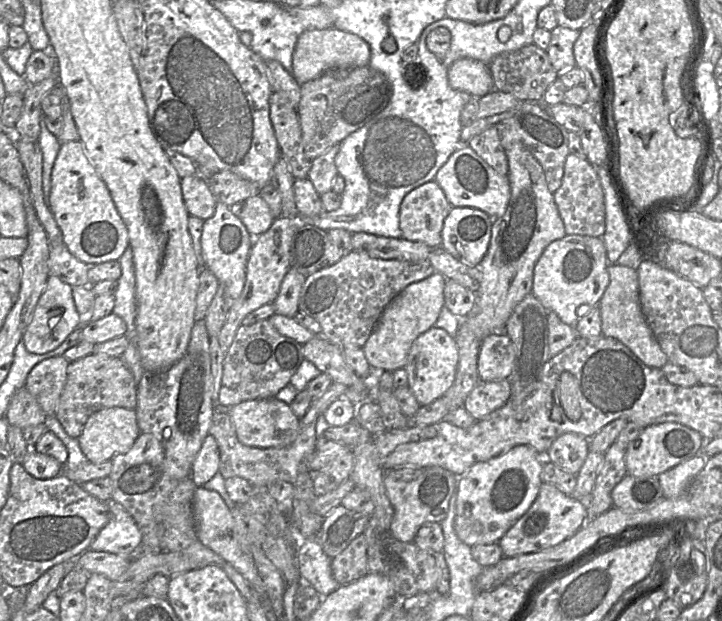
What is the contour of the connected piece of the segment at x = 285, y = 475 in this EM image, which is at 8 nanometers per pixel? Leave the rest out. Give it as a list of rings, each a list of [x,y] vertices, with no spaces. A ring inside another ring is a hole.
[[[333,383],[323,395],[313,399],[308,411],[300,419],[299,434],[296,440],[290,446],[284,448],[258,448],[242,444],[237,438],[228,412],[214,411],[209,434],[216,439],[219,447],[219,471],[223,478],[226,480],[231,477],[241,477],[246,479],[253,487],[268,487],[276,481],[286,481],[294,484],[302,470],[302,464],[307,464],[308,467],[308,459],[315,450],[317,441],[315,425],[318,417],[323,415],[334,401],[345,399],[344,394],[347,390],[347,386]]]

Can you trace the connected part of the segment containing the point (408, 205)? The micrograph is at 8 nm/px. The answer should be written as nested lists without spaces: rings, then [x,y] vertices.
[[[435,180],[413,189],[400,204],[402,237],[408,241],[423,242],[432,249],[441,247],[442,228],[451,207]]]

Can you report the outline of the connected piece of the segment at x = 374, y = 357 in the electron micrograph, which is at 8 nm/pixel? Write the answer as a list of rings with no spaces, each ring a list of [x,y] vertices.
[[[434,272],[429,277],[408,285],[383,310],[374,330],[363,346],[365,357],[374,371],[394,372],[404,368],[412,343],[434,327],[444,303],[447,279]]]

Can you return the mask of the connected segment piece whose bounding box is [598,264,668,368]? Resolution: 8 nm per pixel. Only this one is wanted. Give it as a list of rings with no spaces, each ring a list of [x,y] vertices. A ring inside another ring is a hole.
[[[609,264],[608,274],[609,284],[598,304],[602,335],[620,341],[646,366],[662,368],[668,360],[642,313],[637,271],[627,266]]]

